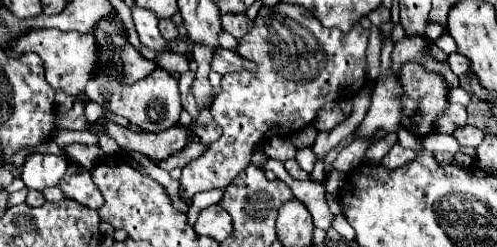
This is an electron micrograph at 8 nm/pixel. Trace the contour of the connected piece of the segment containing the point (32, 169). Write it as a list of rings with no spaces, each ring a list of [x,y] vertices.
[[[34,153],[26,159],[22,167],[22,181],[28,189],[44,191],[48,187],[56,187],[60,179],[64,177],[64,171],[68,169],[66,159],[56,155],[42,155]]]

